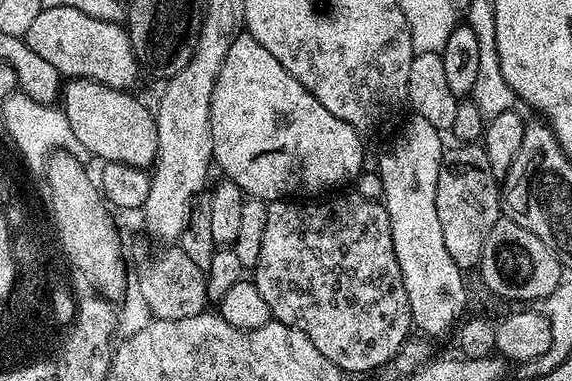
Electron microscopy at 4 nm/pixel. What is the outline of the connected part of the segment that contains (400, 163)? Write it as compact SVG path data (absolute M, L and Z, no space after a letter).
M414 115L408 118L403 130L396 135L395 142L380 155L377 171L381 175L382 202L387 207L393 231L393 251L401 267L401 279L405 283L405 295L409 299L414 328L418 332L420 329L428 333L423 334L428 338L443 337L456 328L457 322L464 316L463 308L467 305L464 270L459 269L453 255L445 251L441 222L437 220L435 188L439 170L443 168L445 144L439 138L442 137L440 130L435 129L433 123Z

